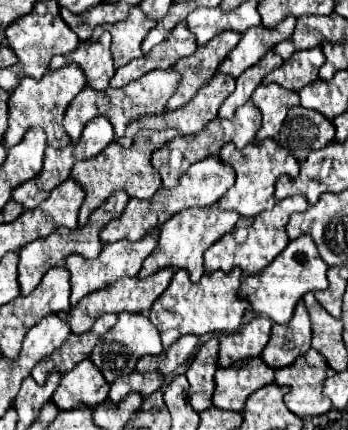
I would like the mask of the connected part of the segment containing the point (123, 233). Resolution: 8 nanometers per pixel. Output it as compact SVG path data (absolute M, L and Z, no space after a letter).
M219 156L203 158L195 162L181 178L175 188L159 188L151 200L135 200L131 198L125 206L123 214L115 218L113 222L107 222L101 232L101 240L105 244L117 242L117 240L141 240L149 230L161 226L165 220L169 220L173 214L177 214L183 208L193 206L213 206L219 202L219 198L233 186L235 182L235 170L219 160Z

